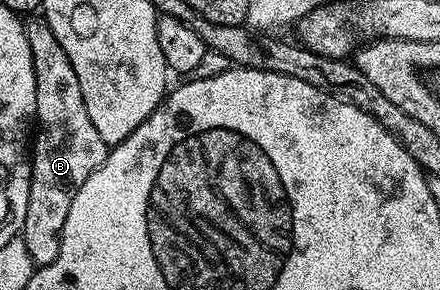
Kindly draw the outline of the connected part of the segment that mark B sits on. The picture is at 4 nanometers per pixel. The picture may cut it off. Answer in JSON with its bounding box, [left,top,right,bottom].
[21,16,109,267]

